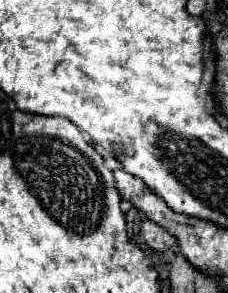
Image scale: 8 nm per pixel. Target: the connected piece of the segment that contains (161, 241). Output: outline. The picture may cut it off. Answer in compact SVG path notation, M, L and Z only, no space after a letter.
M145 219L141 223L141 237L155 251L169 251L169 249L173 249L177 245L177 239L171 233L167 233L157 223L151 223L149 219Z

